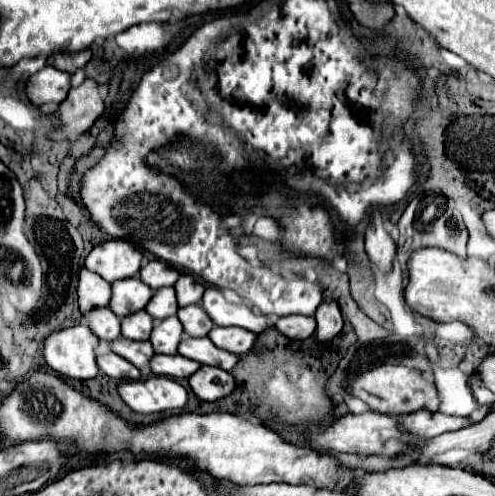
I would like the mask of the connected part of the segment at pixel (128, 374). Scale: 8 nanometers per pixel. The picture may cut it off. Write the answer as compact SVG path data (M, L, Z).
M107 352L107 354L99 354L97 356L97 366L103 374L117 378L117 380L139 380L141 372L137 366L133 366L131 362L127 362L125 358L121 358L115 352Z

